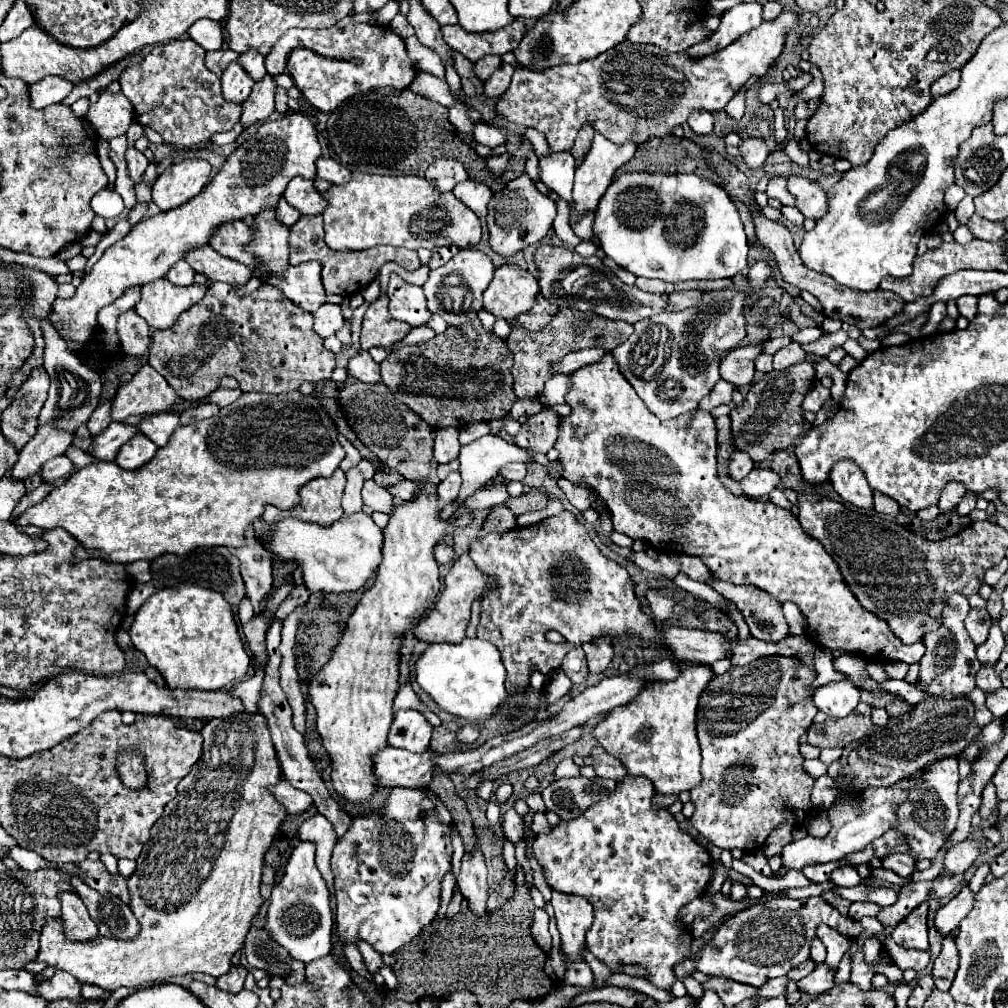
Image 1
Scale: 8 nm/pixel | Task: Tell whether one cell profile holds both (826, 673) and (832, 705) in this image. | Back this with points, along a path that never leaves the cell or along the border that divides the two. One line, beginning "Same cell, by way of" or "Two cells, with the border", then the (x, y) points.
Two cells, with the border (811, 692), (814, 692), (823, 685), (827, 685), (831, 681), (844, 680), (851, 681), (860, 691)

